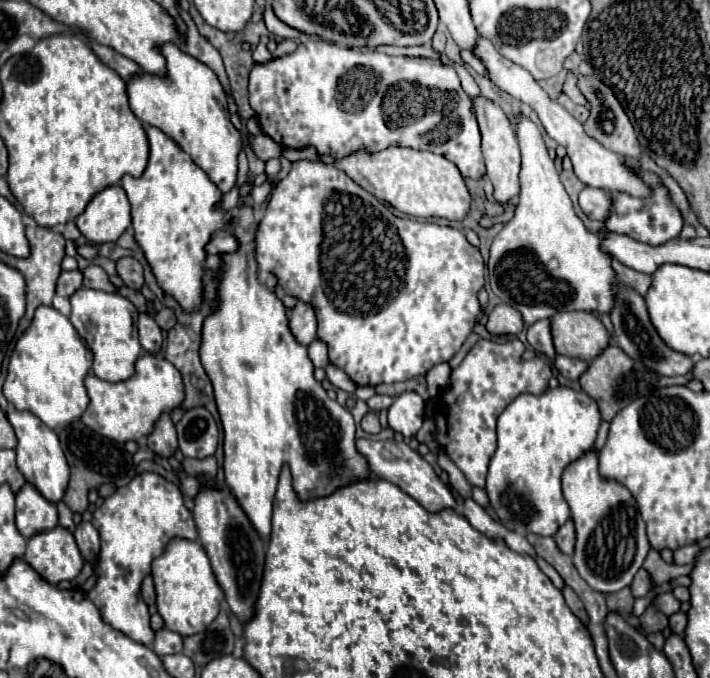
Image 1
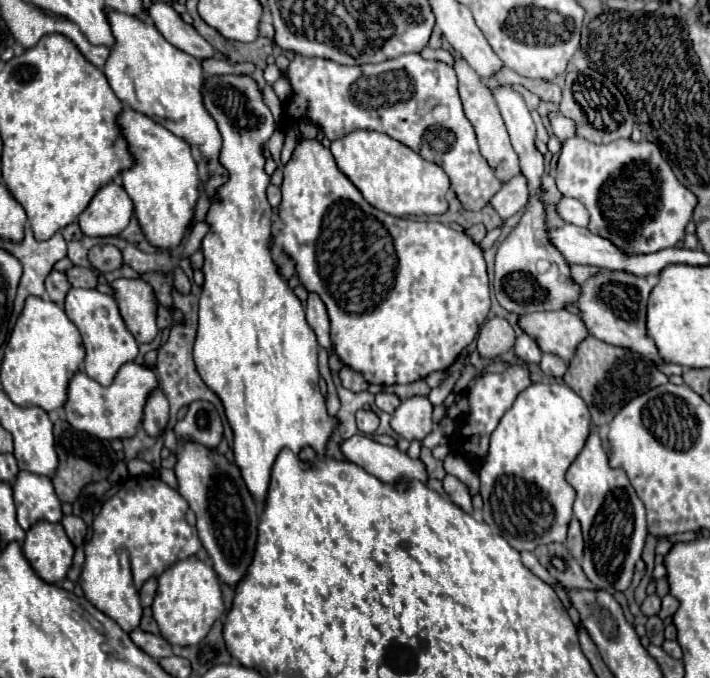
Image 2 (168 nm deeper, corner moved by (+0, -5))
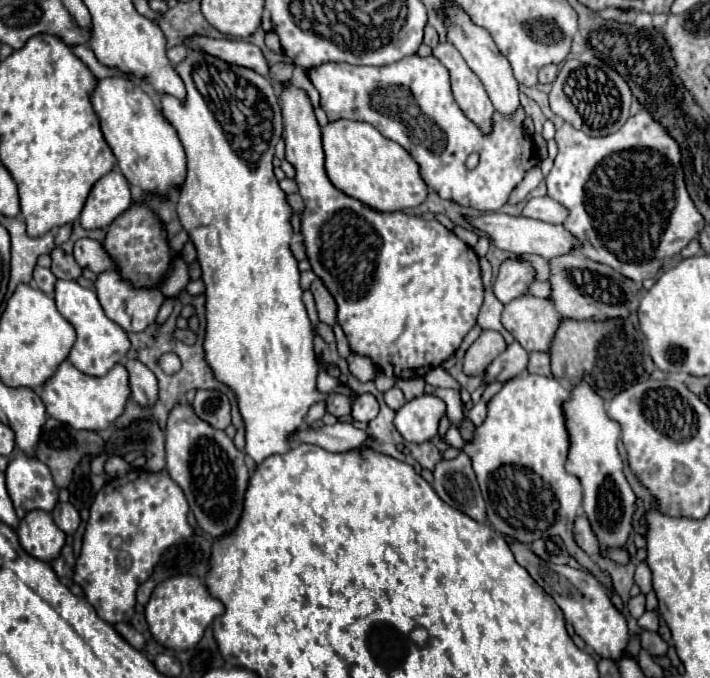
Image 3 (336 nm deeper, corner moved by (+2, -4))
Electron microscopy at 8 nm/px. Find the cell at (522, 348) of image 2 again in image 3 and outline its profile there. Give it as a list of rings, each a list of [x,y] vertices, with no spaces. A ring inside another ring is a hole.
[[[512,343],[506,347],[504,353],[500,353],[486,369],[484,375],[484,383],[492,383],[492,381],[508,381],[514,379],[516,375],[520,375],[526,369],[528,363],[528,353],[522,349],[520,343]]]

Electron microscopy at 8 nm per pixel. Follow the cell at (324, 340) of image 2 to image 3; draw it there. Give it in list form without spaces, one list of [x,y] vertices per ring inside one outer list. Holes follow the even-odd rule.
[[[314,279],[310,291],[314,293],[314,299],[316,299],[316,307],[318,307],[318,317],[320,321],[328,323],[330,327],[336,325],[336,301],[334,297],[330,295],[330,291],[324,287],[322,279]]]

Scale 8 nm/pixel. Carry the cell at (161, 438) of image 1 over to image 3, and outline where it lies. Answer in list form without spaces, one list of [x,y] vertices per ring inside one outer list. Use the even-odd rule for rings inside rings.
[[[128,359],[124,363],[124,367],[128,369],[130,375],[130,397],[140,403],[140,405],[152,405],[154,403],[154,387],[158,387],[158,383],[154,383],[154,373],[140,363],[138,359]]]

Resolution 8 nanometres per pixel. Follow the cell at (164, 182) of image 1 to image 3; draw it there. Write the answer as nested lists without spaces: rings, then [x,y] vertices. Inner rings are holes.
[[[124,77],[98,79],[92,95],[92,107],[100,119],[104,139],[112,147],[118,167],[130,185],[140,185],[144,191],[156,191],[168,195],[186,177],[184,147],[170,123],[158,115],[154,101],[142,91],[142,87]]]

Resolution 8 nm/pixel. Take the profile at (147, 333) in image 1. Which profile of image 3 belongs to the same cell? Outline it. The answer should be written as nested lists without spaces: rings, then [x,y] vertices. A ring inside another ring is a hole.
[[[116,271],[100,273],[94,281],[94,291],[98,295],[98,301],[104,309],[104,313],[128,333],[130,331],[144,331],[148,325],[152,325],[156,321],[160,305],[166,299],[160,289],[136,289],[136,287],[132,287],[130,283],[122,281]]]

